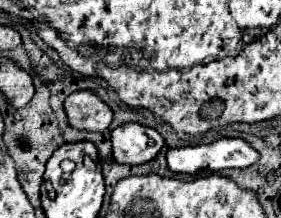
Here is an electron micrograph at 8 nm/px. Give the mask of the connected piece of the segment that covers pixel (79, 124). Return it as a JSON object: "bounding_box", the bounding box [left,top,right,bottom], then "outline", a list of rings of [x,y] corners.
{"bounding_box":[64,91,112,131],"outline":[[[76,91],[68,95],[64,111],[70,127],[78,131],[104,131],[112,123],[110,107],[92,91]]]}

